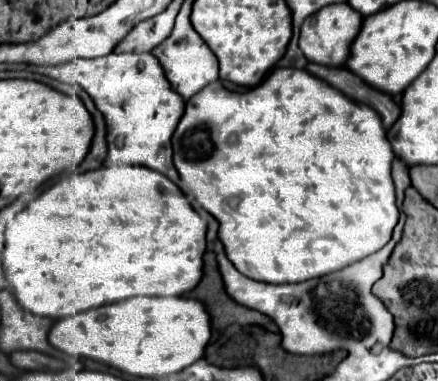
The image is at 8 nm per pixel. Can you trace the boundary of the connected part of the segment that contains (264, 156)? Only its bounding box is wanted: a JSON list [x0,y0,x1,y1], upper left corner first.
[173,68,399,284]

